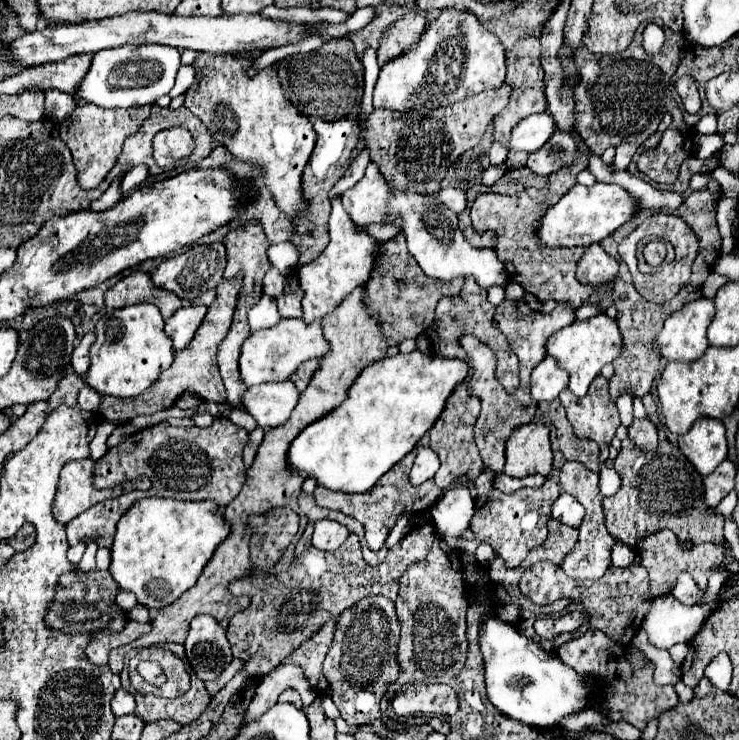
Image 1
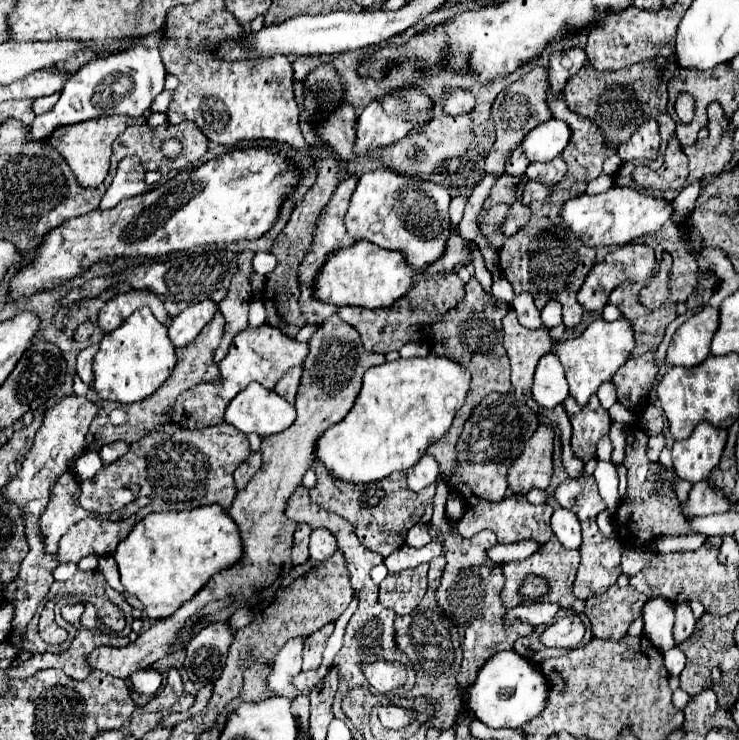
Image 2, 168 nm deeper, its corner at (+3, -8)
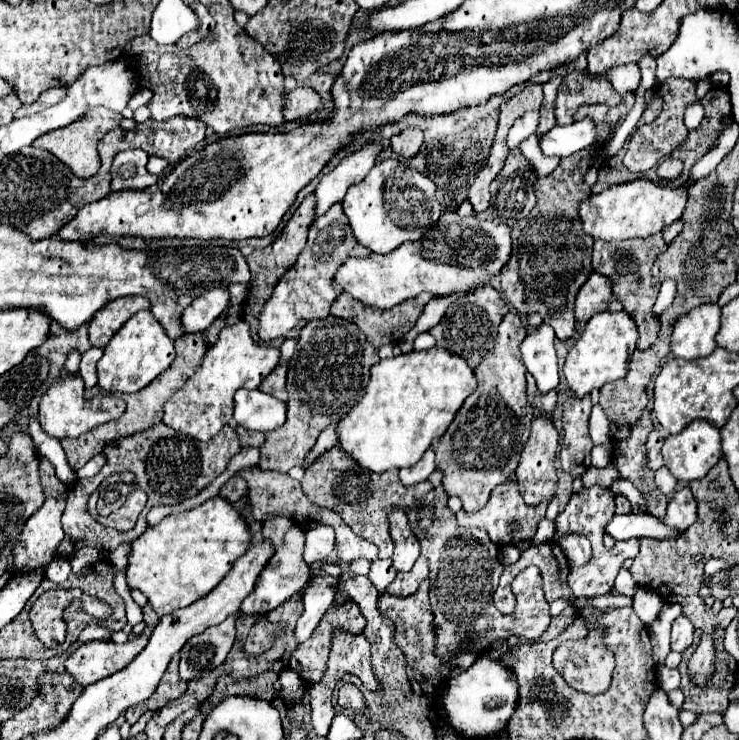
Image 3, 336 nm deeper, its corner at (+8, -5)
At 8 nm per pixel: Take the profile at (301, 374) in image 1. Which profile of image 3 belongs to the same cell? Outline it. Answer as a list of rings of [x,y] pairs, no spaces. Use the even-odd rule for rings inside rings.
[[[277,365],[267,377],[265,381],[261,383],[261,391],[281,399],[281,401],[287,401],[287,389],[285,389],[285,375],[287,375],[287,365]]]

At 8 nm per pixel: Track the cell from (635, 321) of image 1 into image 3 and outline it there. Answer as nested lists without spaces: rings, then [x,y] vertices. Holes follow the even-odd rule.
[[[655,233],[647,239],[633,239],[633,241],[625,241],[625,243],[623,241],[621,243],[599,243],[599,241],[595,241],[595,247],[593,247],[593,269],[597,273],[603,273],[603,275],[611,277],[615,299],[619,299],[623,303],[623,309],[637,323],[637,331],[639,331],[637,349],[649,349],[655,343],[655,339],[659,335],[659,329],[661,329],[659,317],[653,313],[653,305],[655,305],[655,299],[657,299],[657,293],[659,293],[661,281],[651,277],[651,265],[657,259],[657,255],[663,253],[665,249],[667,249],[667,243],[663,239],[663,233]],[[619,247],[629,249],[631,255],[621,259],[621,261],[615,261],[611,257],[611,253],[613,253],[613,249],[619,249]]]

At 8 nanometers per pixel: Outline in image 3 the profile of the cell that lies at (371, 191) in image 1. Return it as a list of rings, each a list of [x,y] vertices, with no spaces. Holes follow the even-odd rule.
[[[389,157],[373,165],[367,177],[347,191],[343,211],[355,239],[363,247],[373,253],[389,253],[401,243],[419,241],[437,223],[443,213],[443,205],[437,201],[435,183],[429,177],[411,169],[405,161]]]

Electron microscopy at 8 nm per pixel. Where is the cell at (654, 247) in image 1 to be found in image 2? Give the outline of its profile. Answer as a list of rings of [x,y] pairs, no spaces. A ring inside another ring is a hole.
[[[628,244],[628,246],[622,246],[614,252],[610,252],[604,262],[598,262],[590,270],[584,286],[578,292],[578,302],[582,304],[584,310],[602,312],[602,308],[608,304],[608,296],[612,294],[614,288],[618,288],[624,282],[646,282],[652,276],[654,262],[656,262],[654,250],[646,244]]]

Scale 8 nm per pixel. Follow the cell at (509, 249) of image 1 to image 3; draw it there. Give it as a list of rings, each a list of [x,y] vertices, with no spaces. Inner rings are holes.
[[[629,93],[623,97],[623,103],[617,107],[605,105],[583,105],[575,119],[589,117],[595,121],[597,141],[591,149],[583,149],[575,157],[563,159],[565,165],[559,165],[549,177],[541,177],[533,183],[537,205],[529,213],[529,219],[517,221],[511,231],[513,251],[509,263],[501,271],[501,289],[503,297],[521,313],[541,313],[545,323],[553,325],[559,339],[569,339],[575,331],[575,295],[581,285],[593,273],[591,267],[591,249],[593,239],[581,229],[581,221],[577,217],[577,201],[591,195],[589,185],[583,181],[589,161],[595,159],[603,147],[611,141],[615,129],[625,121],[627,113],[633,109],[635,97]]]

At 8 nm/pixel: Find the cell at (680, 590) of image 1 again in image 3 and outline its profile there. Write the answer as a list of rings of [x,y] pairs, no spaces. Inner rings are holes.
[[[679,615],[671,629],[671,651],[685,651],[693,643],[693,631],[693,623],[685,615]]]

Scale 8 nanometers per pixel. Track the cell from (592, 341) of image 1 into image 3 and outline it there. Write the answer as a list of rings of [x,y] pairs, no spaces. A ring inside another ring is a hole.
[[[625,311],[595,313],[591,321],[587,323],[579,341],[567,353],[563,373],[565,373],[569,389],[577,397],[585,397],[593,389],[601,389],[605,383],[625,377],[629,355],[635,351],[635,341],[637,341],[635,321]]]

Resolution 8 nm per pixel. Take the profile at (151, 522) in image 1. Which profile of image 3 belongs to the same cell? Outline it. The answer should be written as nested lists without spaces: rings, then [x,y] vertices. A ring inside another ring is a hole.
[[[213,497],[195,509],[173,513],[161,523],[147,527],[145,533],[131,543],[125,569],[127,585],[139,589],[153,611],[165,617],[215,589],[247,547],[251,547],[251,537],[245,519],[231,503]]]

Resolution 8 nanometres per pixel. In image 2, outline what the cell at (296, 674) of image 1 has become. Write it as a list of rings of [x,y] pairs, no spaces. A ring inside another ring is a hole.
[[[294,638],[284,644],[282,652],[278,652],[274,664],[272,664],[272,674],[268,680],[270,690],[276,692],[276,696],[288,696],[290,700],[296,698],[292,678],[302,670],[302,648],[304,648],[306,638]]]

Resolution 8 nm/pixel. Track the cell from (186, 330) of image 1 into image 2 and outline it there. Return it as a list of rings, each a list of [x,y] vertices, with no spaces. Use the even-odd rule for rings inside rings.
[[[204,300],[182,310],[176,318],[172,318],[168,326],[168,336],[174,346],[190,344],[200,334],[200,330],[214,318],[216,310],[218,306],[212,300]]]

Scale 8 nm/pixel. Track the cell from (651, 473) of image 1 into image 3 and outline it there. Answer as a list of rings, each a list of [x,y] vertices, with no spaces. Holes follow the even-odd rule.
[[[645,409],[641,419],[631,427],[631,435],[627,439],[615,441],[613,463],[619,469],[621,479],[631,481],[643,493],[647,501],[647,513],[663,519],[667,509],[667,497],[657,489],[657,485],[653,483],[653,471],[645,465],[645,443],[651,429],[653,421],[649,417],[649,411]]]

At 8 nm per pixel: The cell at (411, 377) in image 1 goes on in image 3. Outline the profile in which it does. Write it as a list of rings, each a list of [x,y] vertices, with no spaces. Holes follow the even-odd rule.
[[[427,349],[427,351],[411,351],[407,355],[397,355],[391,359],[383,359],[371,369],[371,379],[367,383],[365,397],[337,423],[337,437],[341,449],[355,459],[363,469],[373,473],[385,473],[393,467],[413,467],[423,453],[443,437],[447,427],[451,425],[457,409],[477,387],[473,369],[469,369],[467,361],[447,349]]]

